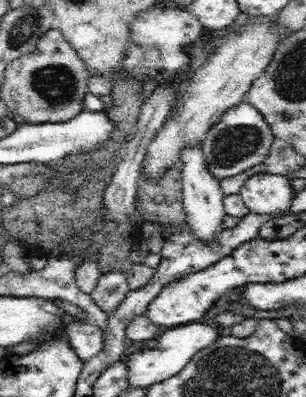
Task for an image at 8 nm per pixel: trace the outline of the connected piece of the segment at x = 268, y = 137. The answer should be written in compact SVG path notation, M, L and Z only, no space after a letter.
M241 101L238 105L224 111L215 126L207 131L201 145L207 167L215 179L225 179L239 175L250 167L261 163L269 155L274 133L264 121L262 113L250 103Z

